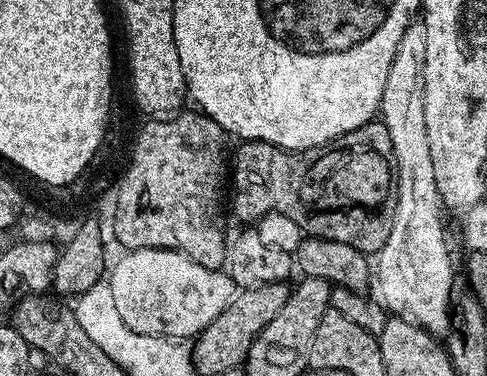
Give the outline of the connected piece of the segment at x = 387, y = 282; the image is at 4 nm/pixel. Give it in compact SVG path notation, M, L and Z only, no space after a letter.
M413 19L412 24L402 34L402 42L398 42L398 50L394 54L394 62L390 64L390 74L386 76L386 90L382 90L379 119L386 126L390 134L390 142L394 146L394 158L396 159L396 213L394 214L394 226L390 226L390 238L382 246L382 250L374 260L374 288L377 288L378 299L392 316L400 316L406 322L416 324L426 329L429 334L437 338L449 335L448 327L454 324L454 296L452 300L452 256L448 253L448 244L444 241L444 216L440 195L438 194L438 182L434 182L434 161L430 158L430 138L426 138L426 110L424 109L424 75L426 74L426 26L423 19Z

